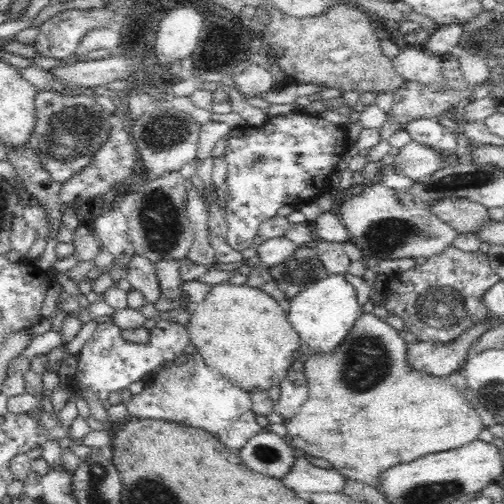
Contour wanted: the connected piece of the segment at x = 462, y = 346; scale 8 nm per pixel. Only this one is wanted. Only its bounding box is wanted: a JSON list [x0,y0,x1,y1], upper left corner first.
[406,314,502,377]

